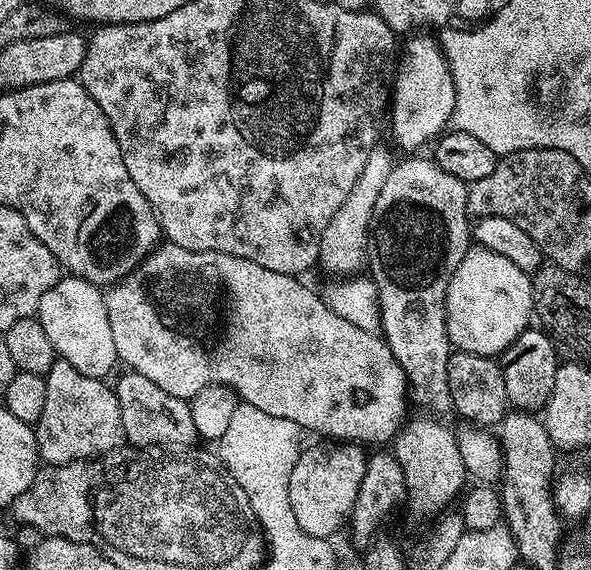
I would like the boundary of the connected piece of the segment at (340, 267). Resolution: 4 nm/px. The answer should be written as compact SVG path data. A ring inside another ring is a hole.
M381 146L374 148L367 158L367 166L363 166L363 174L359 174L351 194L347 196L347 202L339 206L327 230L323 230L319 264L320 267L323 266L327 271L333 272L334 277L344 278L362 271L363 261L367 256L369 223L373 217L373 207L375 202L379 202L379 190L383 190L383 182L387 182L389 172L395 163L394 157L389 157L383 148Z

